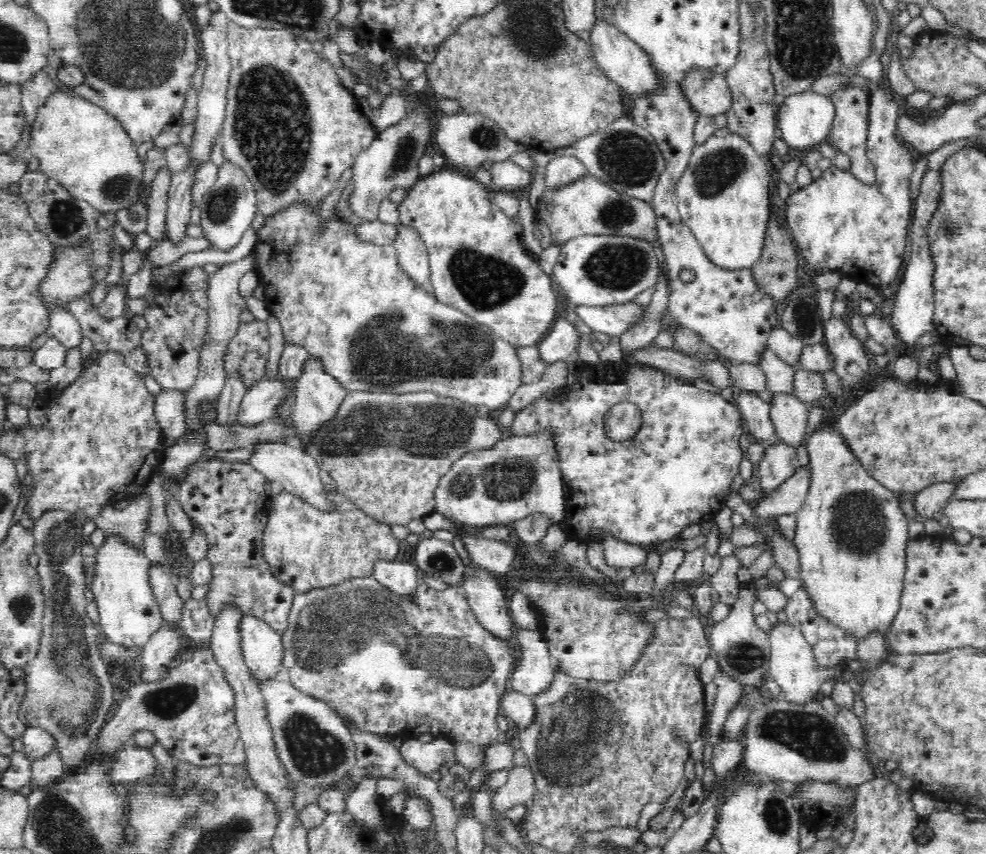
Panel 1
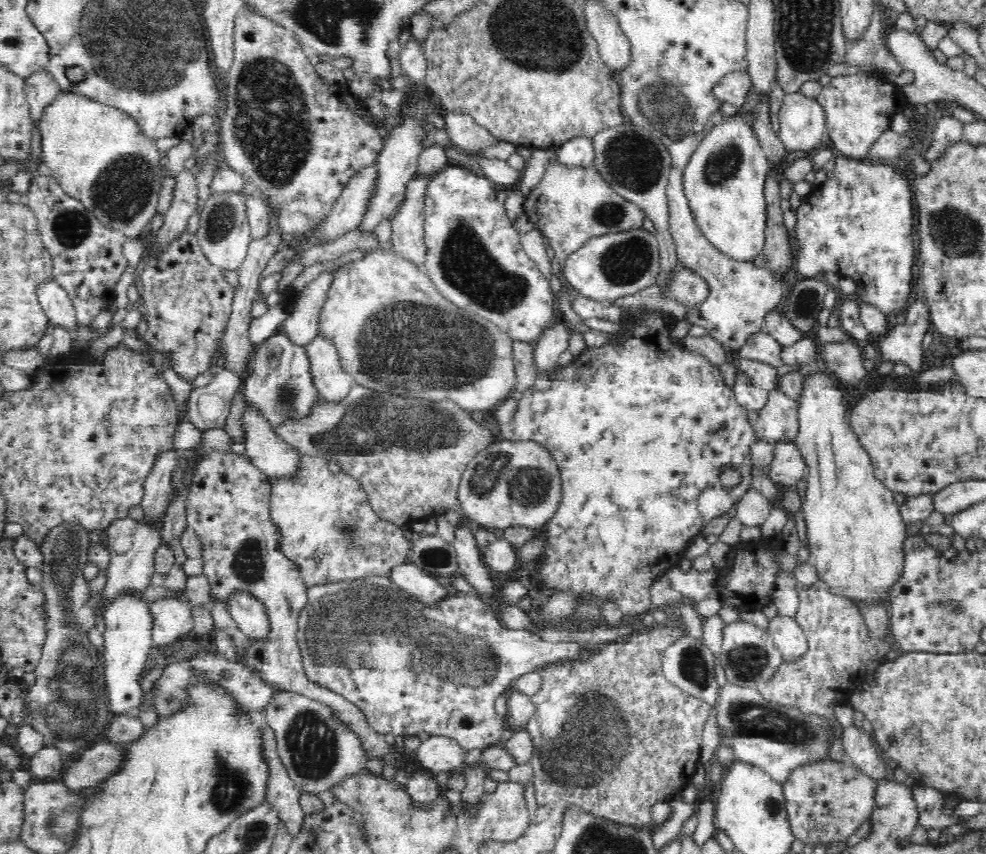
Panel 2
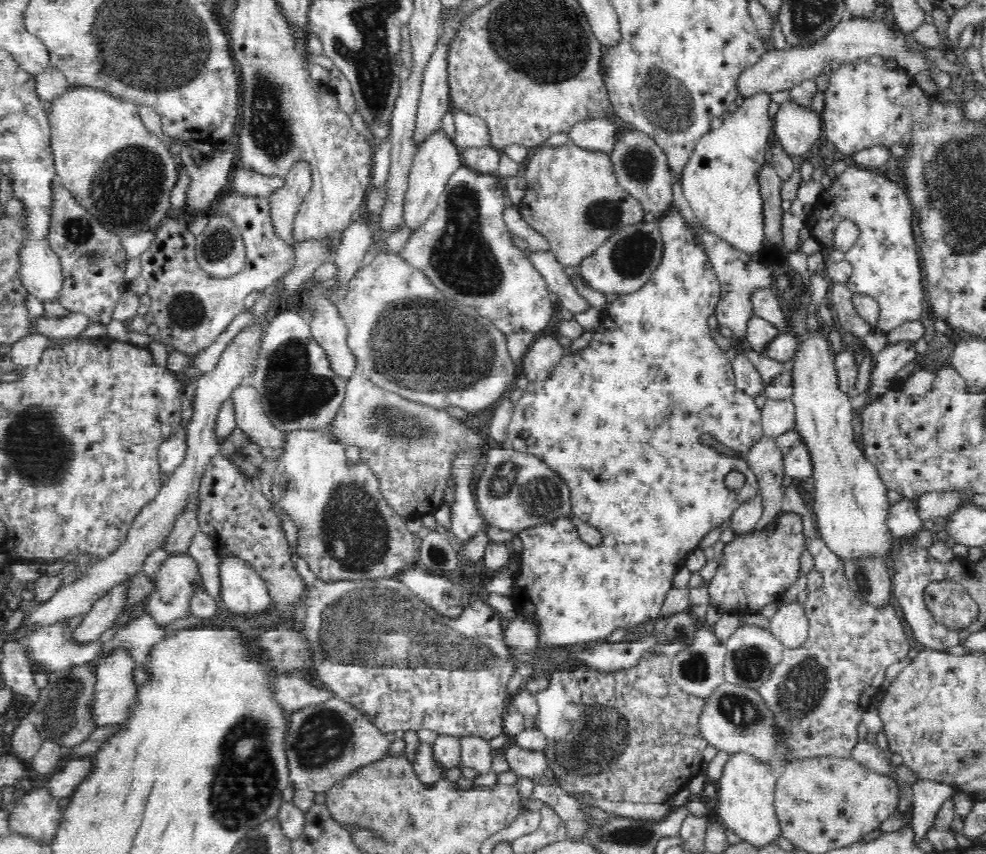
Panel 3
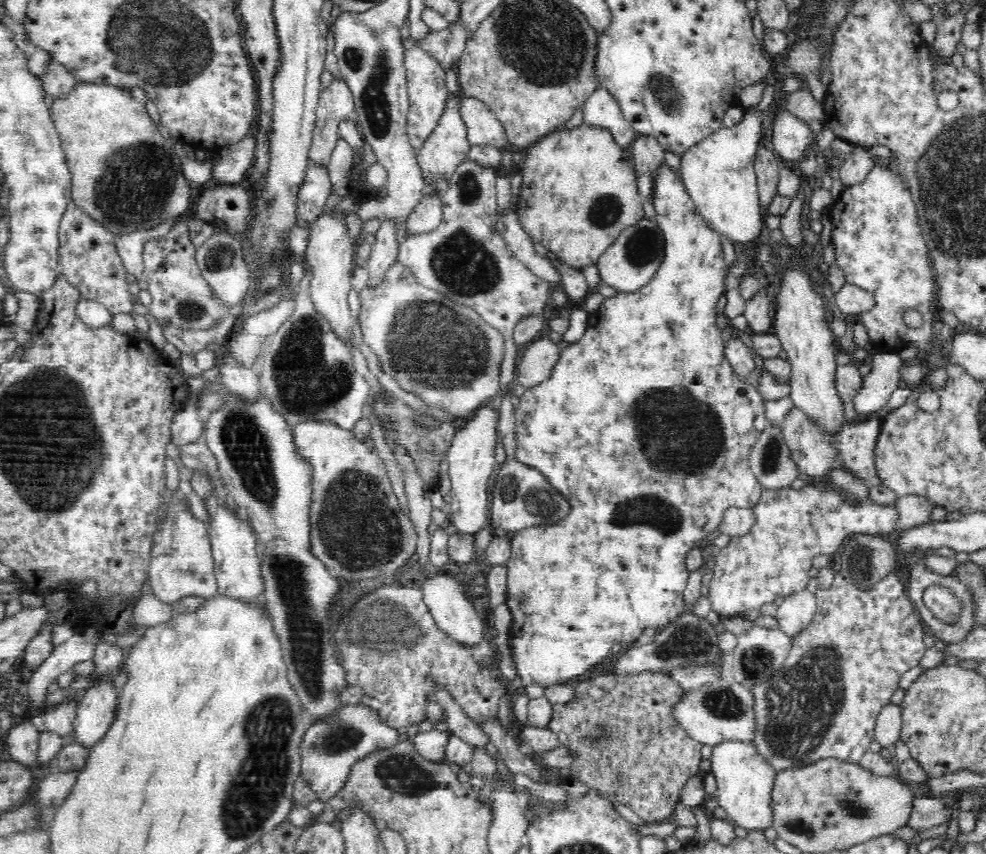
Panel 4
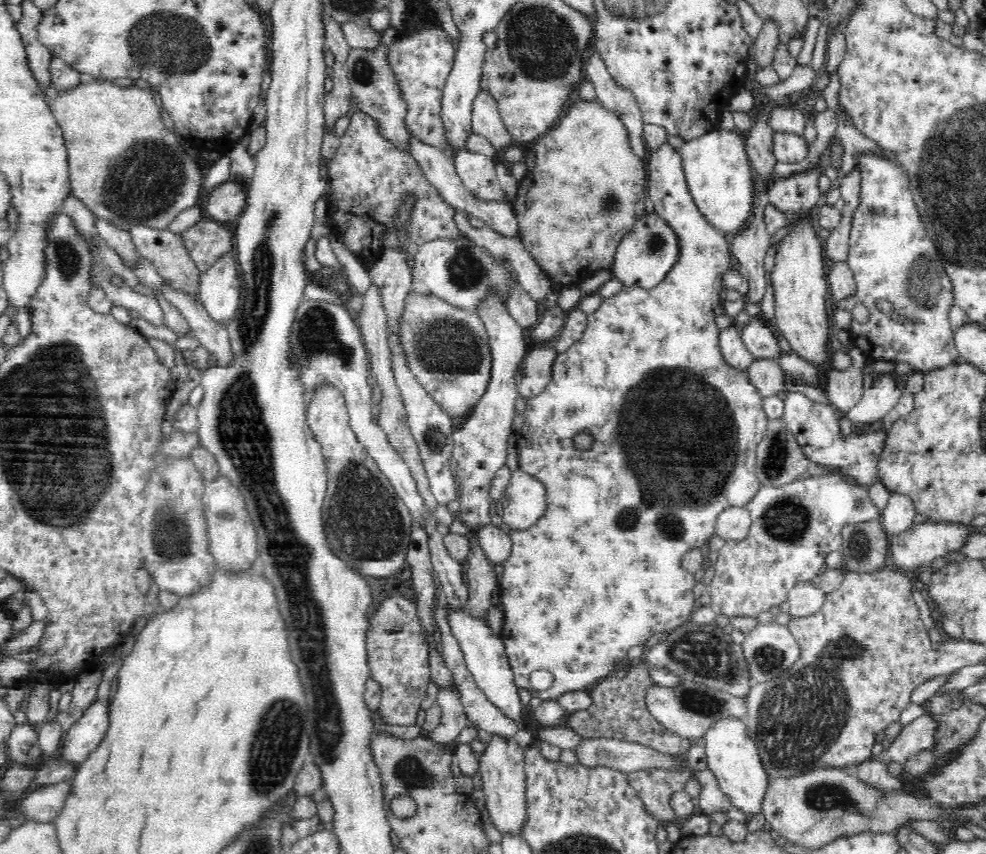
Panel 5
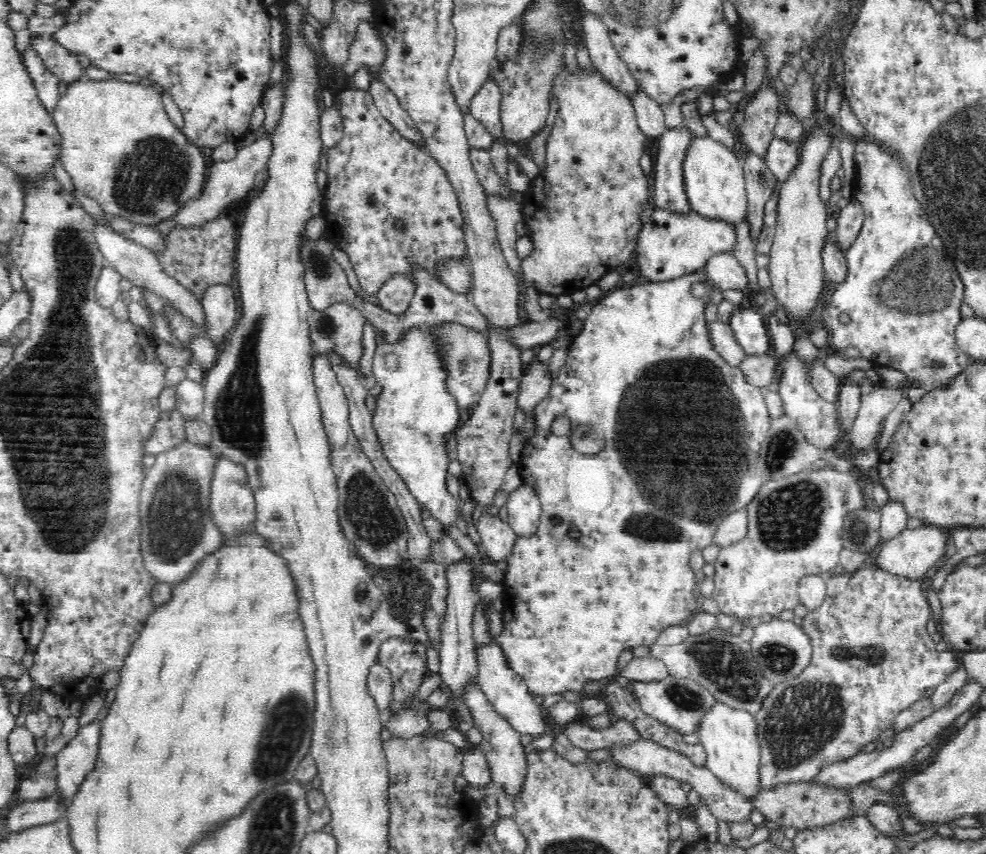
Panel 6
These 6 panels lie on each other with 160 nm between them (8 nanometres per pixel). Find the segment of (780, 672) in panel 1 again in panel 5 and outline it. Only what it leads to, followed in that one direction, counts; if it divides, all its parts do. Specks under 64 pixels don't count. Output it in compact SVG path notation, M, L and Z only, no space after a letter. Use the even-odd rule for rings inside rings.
M809 581L791 589L788 598L783 601L788 605L788 614L792 618L810 617L822 609L825 593L819 585Z

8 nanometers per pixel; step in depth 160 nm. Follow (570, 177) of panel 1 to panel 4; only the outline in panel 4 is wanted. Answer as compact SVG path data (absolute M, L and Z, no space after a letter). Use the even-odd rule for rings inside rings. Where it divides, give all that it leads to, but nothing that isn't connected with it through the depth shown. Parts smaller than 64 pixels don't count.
M604 88L599 90L583 106L582 116L583 124L590 129L606 131L611 139L620 146L620 149L627 150L632 139L637 136L634 129L622 117L618 105L610 97L608 91Z

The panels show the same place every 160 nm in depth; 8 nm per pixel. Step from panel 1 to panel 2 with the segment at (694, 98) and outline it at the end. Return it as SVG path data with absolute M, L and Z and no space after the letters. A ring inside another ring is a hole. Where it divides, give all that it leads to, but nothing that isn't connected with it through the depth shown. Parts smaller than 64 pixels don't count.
M747 71L734 72L718 80L712 86L710 95L722 105L730 104L738 109L740 105L744 104L750 87L753 87L753 84Z

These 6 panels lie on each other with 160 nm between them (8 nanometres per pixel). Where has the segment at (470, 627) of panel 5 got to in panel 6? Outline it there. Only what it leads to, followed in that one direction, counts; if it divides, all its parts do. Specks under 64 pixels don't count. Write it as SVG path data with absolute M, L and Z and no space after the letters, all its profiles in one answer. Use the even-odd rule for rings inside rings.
M492 639L486 644L475 646L474 652L475 668L477 668L475 682L488 699L488 703L494 707L494 711L506 719L508 724L521 735L530 734L533 737L542 735L546 723L541 712L541 706L534 701L529 688L523 682L523 678L514 672L508 664L504 649Z

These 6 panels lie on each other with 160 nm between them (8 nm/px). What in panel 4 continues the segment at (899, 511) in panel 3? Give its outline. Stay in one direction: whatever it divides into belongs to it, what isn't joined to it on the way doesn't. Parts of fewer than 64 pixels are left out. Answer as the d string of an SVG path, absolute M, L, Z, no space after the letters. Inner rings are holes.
M808 484L799 490L796 490L793 487L782 488L782 490L764 489L760 500L757 502L753 509L754 513L756 513L756 524L754 524L754 526L750 529L750 532L743 534L741 537L731 537L728 545L725 548L721 548L720 552L714 556L715 565L707 574L706 582L709 587L707 598L710 600L711 609L722 617L733 617L740 615L744 616L748 611L760 609L763 605L774 602L777 595L786 597L793 592L803 592L806 590L807 585L811 580L812 575L814 574L812 571L812 559L814 556L828 556L836 552L838 548L842 546L844 540L854 533L872 535L878 534L884 538L894 540L900 535L902 530L908 529L902 527L902 523L900 523L900 519L898 519L900 518L900 513L898 513L898 507L895 505L882 506L872 502L872 500L866 500L866 502L862 502L862 504L856 504L856 506L853 506L853 504L851 504L847 498L841 498L841 496L839 496L835 490L831 490L831 488L827 488L826 486L813 486Z

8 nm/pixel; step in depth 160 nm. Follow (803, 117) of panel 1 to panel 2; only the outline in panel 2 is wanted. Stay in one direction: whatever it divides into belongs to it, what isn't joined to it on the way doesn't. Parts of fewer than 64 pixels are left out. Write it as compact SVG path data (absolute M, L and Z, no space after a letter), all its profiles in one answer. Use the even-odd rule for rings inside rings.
M801 93L786 94L778 116L780 119L778 136L786 150L814 153L824 140L824 134L827 132L827 117L825 109L817 99L807 98Z

